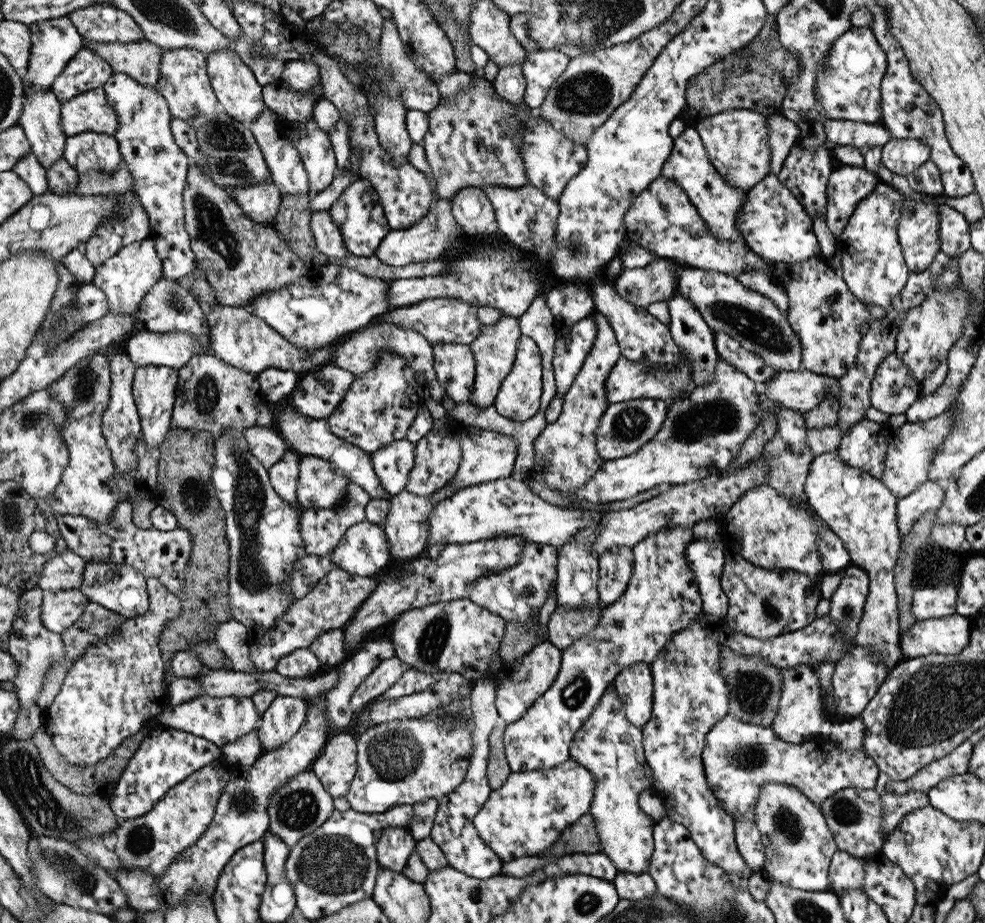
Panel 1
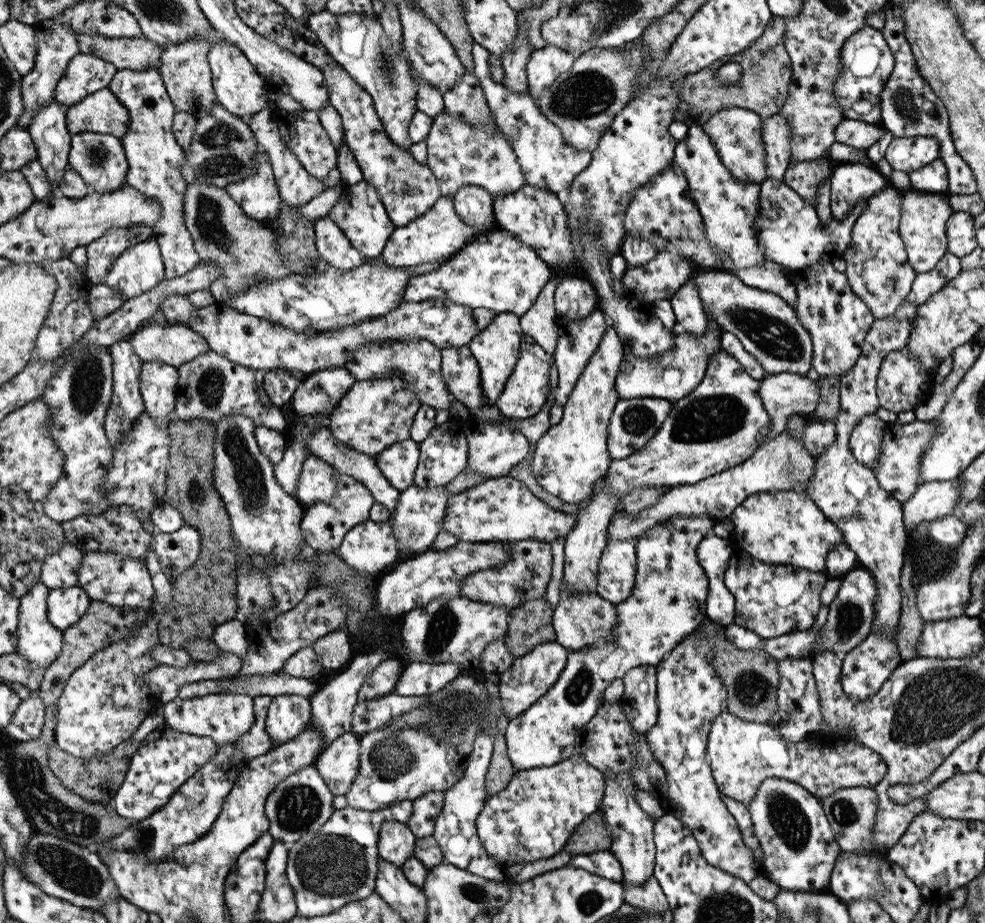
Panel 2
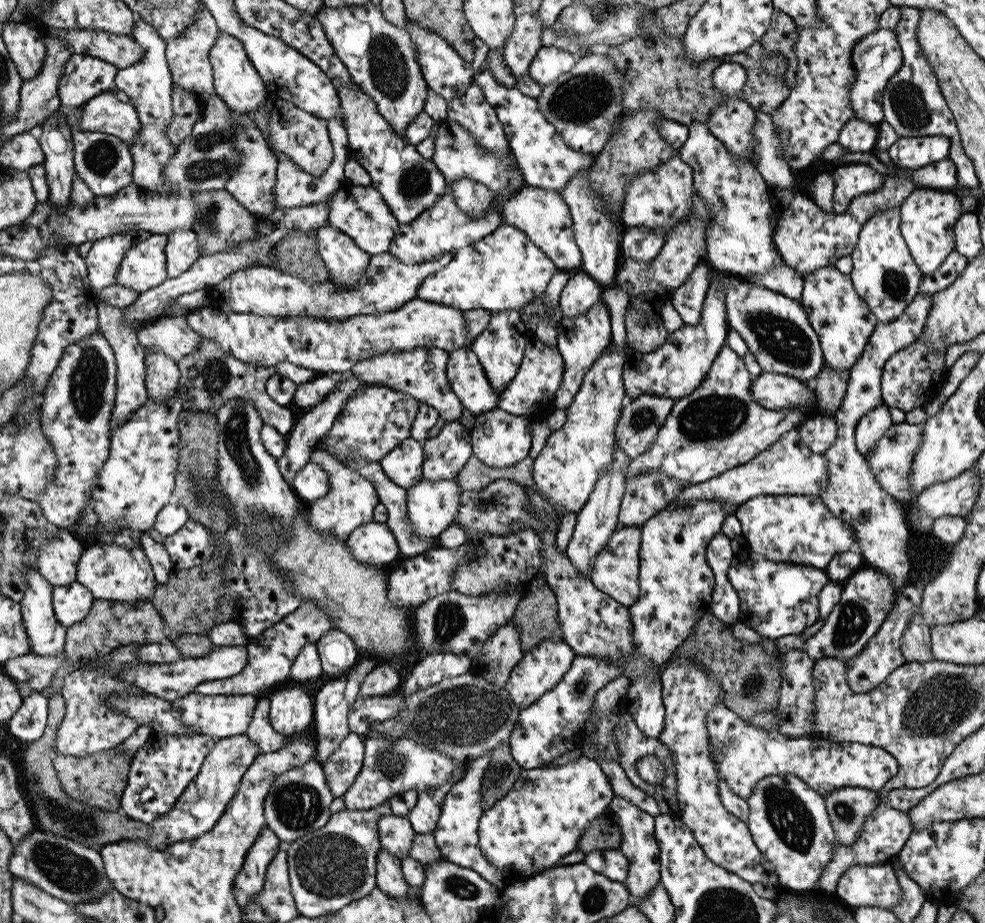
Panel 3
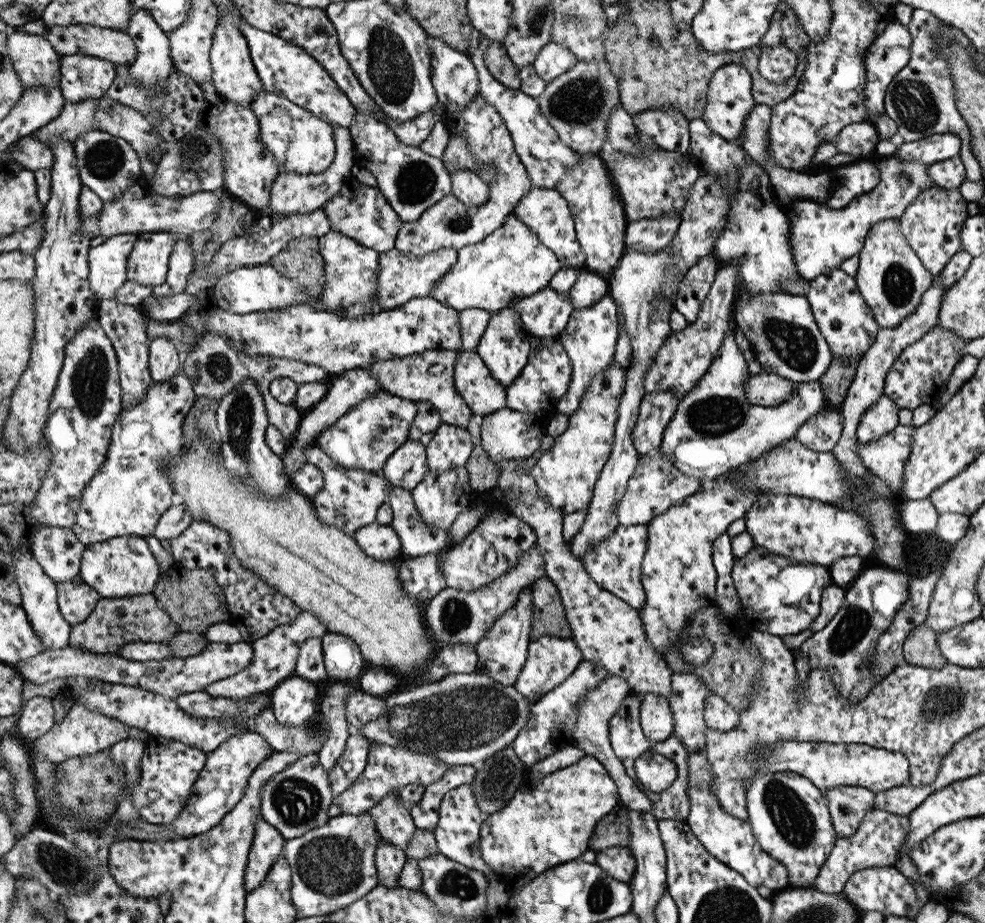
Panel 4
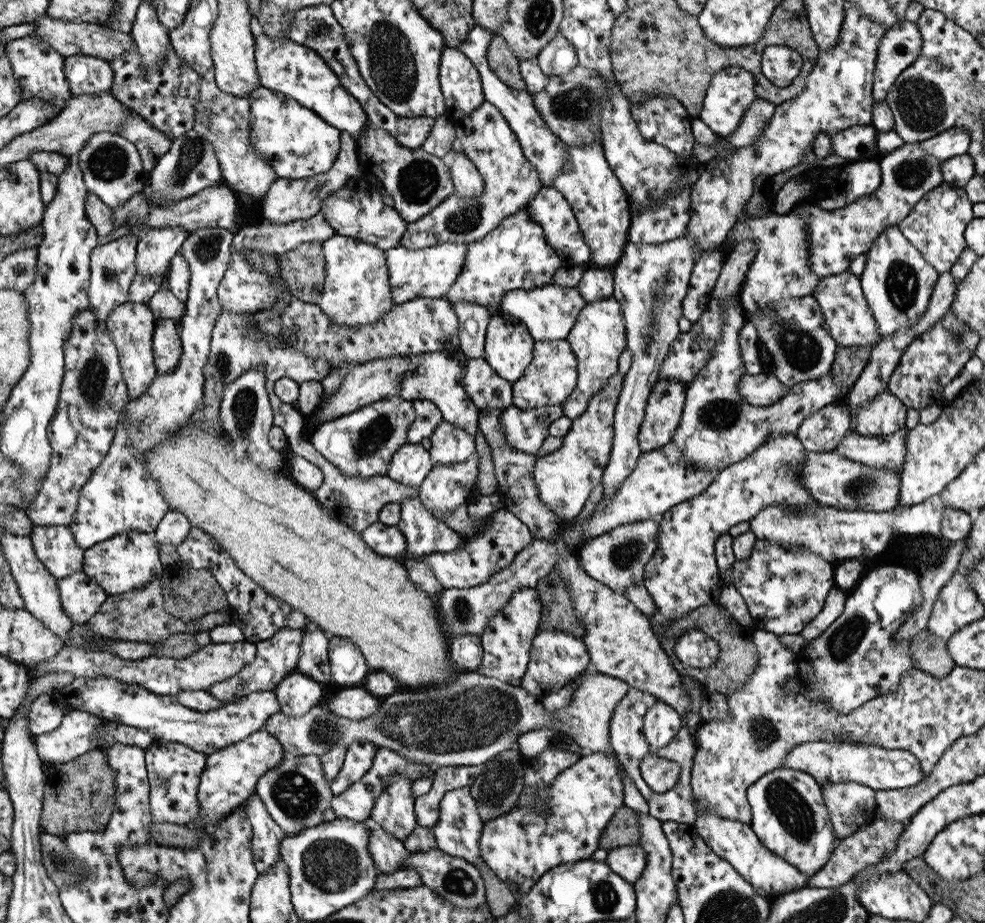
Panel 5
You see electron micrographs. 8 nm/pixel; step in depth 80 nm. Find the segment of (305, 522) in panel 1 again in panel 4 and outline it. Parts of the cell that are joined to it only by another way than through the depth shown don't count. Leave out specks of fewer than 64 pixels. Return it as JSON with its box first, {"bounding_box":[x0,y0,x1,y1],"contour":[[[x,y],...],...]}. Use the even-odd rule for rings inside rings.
{"bounding_box":[305,445,394,538],"contour":[[[314,445],[307,446],[305,453],[307,462],[317,466],[323,474],[324,486],[310,499],[324,524],[338,527],[353,538],[358,528],[376,523],[378,510],[389,502],[388,493],[394,487],[388,479],[376,473],[344,468]]]}

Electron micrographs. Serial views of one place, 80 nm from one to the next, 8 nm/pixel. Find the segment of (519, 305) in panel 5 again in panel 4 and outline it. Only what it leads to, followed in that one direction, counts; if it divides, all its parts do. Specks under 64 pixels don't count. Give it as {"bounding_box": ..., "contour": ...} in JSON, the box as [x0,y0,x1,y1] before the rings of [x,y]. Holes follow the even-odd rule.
{"bounding_box":[508,286,574,338],"contour":[[[549,286],[532,296],[513,300],[511,306],[508,307],[512,307],[512,310],[518,312],[527,330],[537,337],[558,338],[559,334],[565,329],[566,323],[570,320],[570,314],[574,312],[569,294],[567,292],[556,292]]]}

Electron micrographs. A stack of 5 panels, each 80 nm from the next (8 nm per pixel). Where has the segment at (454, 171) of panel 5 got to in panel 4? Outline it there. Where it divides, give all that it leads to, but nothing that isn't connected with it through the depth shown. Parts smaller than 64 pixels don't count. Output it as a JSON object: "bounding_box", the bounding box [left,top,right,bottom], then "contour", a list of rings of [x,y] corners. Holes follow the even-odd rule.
{"bounding_box":[451,169,490,206],"contour":[[[458,169],[451,175],[452,195],[466,206],[484,204],[490,196],[490,187],[474,171]]]}

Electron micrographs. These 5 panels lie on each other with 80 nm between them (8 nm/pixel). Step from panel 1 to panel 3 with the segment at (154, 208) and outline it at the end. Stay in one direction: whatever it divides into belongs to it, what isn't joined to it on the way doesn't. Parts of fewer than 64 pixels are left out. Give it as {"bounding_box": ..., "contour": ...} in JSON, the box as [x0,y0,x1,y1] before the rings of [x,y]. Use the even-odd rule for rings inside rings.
{"bounding_box":[115,17,202,278],"contour":[[[137,17],[131,35],[135,42],[144,49],[144,58],[127,70],[120,70],[115,78],[115,87],[126,92],[130,104],[139,112],[141,131],[139,137],[131,144],[131,154],[135,161],[135,184],[150,192],[166,195],[174,194],[168,184],[164,182],[164,167],[176,154],[177,146],[167,137],[167,128],[172,120],[172,92],[173,83],[168,63],[166,63],[167,42],[156,33],[156,28]],[[175,231],[165,234],[167,278],[176,278],[187,271],[202,254],[199,252],[197,234],[192,231]]]}

